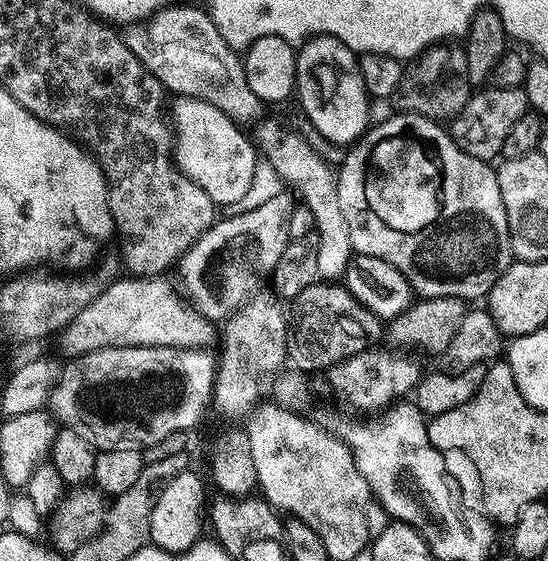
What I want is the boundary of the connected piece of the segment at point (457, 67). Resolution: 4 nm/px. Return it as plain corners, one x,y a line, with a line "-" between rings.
432,47
419,54
404,68
397,94
400,110
416,113
438,123
454,121
471,98
473,86
467,79
467,64
462,48

